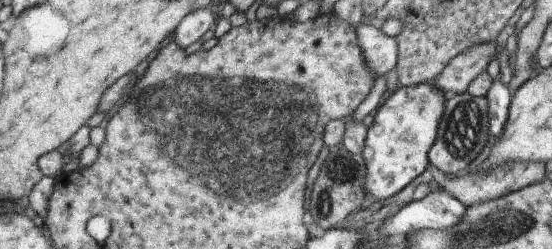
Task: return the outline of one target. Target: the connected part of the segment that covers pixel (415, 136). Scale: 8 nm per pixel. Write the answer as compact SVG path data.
M423 82L413 87L397 88L377 109L372 124L366 129L361 153L366 167L364 191L367 191L373 199L385 199L397 193L428 166L427 154L437 135L436 131L444 110L442 91L430 83Z

